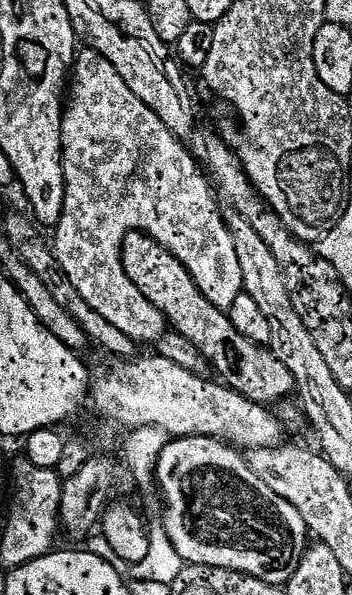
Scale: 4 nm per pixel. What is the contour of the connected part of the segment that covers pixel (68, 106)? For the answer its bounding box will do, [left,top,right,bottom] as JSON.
[51,50,243,313]

